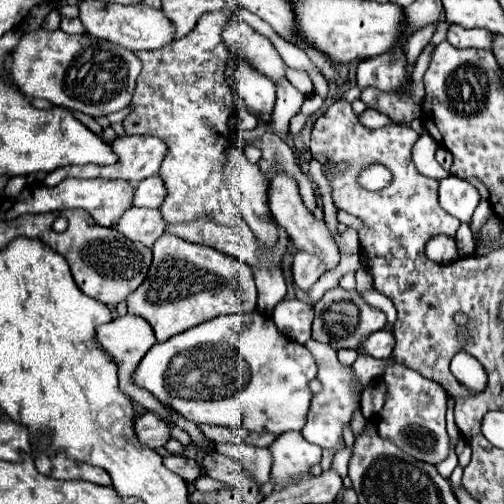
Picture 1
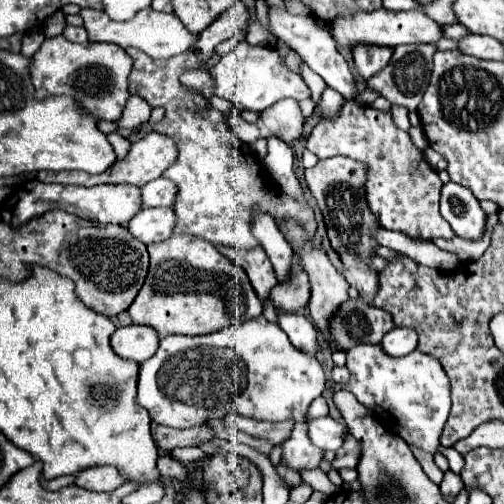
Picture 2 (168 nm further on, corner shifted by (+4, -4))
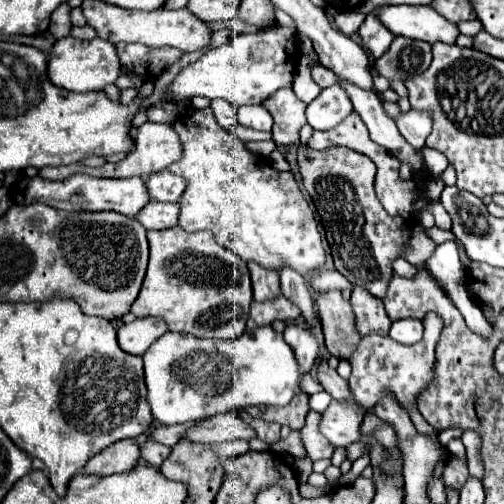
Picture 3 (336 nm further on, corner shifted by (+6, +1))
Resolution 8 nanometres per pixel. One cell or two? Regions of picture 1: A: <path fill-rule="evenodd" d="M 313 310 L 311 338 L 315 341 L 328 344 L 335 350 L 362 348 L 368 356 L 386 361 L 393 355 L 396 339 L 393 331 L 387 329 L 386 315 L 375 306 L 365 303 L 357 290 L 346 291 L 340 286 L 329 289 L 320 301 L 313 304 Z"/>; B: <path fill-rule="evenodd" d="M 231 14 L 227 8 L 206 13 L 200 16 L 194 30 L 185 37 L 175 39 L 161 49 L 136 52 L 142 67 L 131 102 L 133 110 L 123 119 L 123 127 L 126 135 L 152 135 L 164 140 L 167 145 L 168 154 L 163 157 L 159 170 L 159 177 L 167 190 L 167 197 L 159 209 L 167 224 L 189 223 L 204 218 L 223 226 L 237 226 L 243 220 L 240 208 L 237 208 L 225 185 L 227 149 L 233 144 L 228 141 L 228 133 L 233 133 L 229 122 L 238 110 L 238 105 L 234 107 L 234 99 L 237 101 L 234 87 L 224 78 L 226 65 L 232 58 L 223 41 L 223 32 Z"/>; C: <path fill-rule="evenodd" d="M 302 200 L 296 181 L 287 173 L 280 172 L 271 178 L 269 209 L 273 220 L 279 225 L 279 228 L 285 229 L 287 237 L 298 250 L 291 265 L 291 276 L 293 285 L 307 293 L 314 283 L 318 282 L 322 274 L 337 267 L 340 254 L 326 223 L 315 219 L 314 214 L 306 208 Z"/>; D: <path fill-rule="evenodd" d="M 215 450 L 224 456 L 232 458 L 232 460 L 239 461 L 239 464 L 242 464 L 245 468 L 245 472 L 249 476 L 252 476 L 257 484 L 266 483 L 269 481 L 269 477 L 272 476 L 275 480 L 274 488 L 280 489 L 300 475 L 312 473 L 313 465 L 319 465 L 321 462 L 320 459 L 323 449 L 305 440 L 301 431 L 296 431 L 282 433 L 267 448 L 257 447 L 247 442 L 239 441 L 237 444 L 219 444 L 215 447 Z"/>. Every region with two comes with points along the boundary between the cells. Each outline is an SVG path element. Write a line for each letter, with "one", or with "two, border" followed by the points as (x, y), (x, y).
A: two, border (386, 328), (381, 328), (366, 336), (358, 345), (359, 347)
B: one
C: two, border (298, 250), (302, 249), (317, 256), (328, 270)
D: two, border (266, 448), (272, 457), (271, 475)

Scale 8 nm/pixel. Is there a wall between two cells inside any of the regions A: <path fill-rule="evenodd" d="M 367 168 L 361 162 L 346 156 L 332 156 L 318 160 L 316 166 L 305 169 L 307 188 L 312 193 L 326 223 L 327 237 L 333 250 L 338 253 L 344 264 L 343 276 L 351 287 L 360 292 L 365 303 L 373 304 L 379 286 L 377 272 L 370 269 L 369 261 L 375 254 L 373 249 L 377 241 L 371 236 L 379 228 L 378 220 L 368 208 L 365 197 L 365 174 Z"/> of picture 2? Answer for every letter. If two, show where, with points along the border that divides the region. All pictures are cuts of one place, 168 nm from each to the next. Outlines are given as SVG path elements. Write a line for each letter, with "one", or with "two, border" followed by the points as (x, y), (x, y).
A: one

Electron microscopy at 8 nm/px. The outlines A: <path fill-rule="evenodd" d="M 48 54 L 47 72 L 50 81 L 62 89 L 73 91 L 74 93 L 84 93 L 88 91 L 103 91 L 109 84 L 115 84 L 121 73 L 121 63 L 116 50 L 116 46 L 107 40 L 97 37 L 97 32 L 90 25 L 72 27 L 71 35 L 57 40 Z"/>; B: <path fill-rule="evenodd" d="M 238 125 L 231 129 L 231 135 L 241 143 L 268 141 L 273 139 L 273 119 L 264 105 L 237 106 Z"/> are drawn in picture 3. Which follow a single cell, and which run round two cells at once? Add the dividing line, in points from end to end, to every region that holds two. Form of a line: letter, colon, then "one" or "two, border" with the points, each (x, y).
A: two, border (71, 35), (85, 40), (96, 37)
B: two, border (239, 124), (255, 129), (270, 132)

